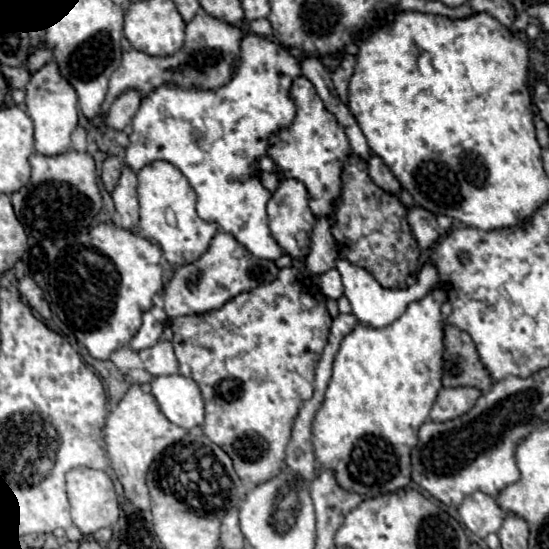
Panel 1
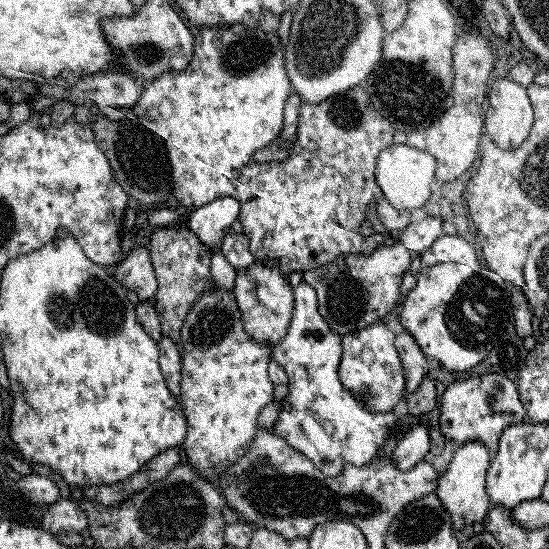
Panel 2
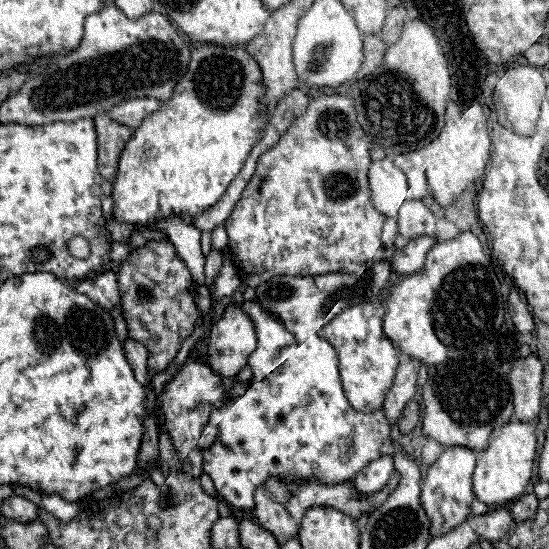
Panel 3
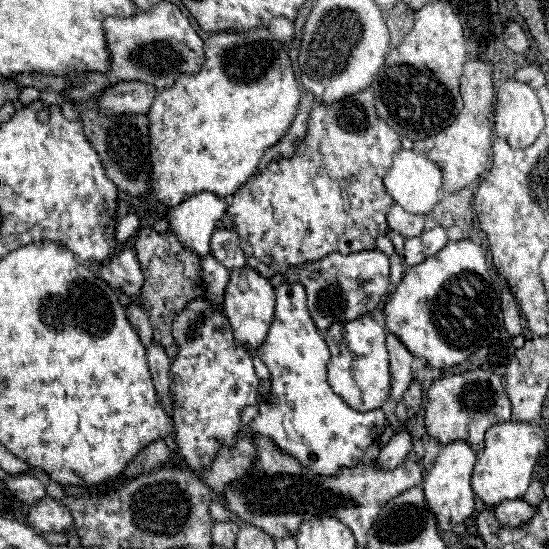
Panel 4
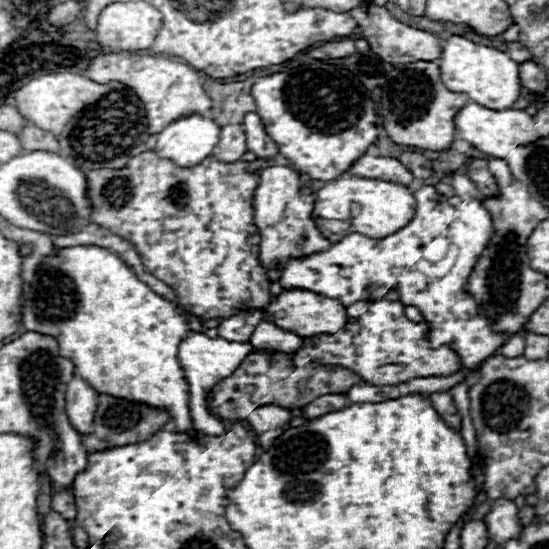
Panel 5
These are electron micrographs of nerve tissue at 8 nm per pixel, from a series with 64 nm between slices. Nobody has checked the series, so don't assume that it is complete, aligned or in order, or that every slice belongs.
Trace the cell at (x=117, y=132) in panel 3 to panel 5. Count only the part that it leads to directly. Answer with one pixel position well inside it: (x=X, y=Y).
(x=118, y=422)

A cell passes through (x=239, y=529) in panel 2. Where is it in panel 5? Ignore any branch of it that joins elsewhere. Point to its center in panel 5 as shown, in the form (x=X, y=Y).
(x=537, y=346)

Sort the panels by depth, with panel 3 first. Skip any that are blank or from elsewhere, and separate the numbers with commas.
3, 1, 5, 4, 2

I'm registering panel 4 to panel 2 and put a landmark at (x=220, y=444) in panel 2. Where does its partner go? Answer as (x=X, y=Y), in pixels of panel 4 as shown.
(x=209, y=439)

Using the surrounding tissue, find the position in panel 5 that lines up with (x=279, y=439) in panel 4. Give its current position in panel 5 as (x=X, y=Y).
(x=446, y=280)

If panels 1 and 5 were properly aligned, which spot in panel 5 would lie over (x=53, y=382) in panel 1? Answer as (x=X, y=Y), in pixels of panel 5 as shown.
(x=250, y=36)

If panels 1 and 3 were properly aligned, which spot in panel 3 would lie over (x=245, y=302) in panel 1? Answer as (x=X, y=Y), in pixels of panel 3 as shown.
(x=302, y=265)

